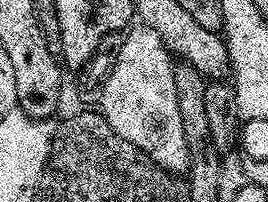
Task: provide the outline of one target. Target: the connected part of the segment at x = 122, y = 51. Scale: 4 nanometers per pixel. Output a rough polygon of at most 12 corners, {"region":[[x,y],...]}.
{"region":[[133,25],[101,85],[107,125],[165,171],[189,169],[174,56]]}

